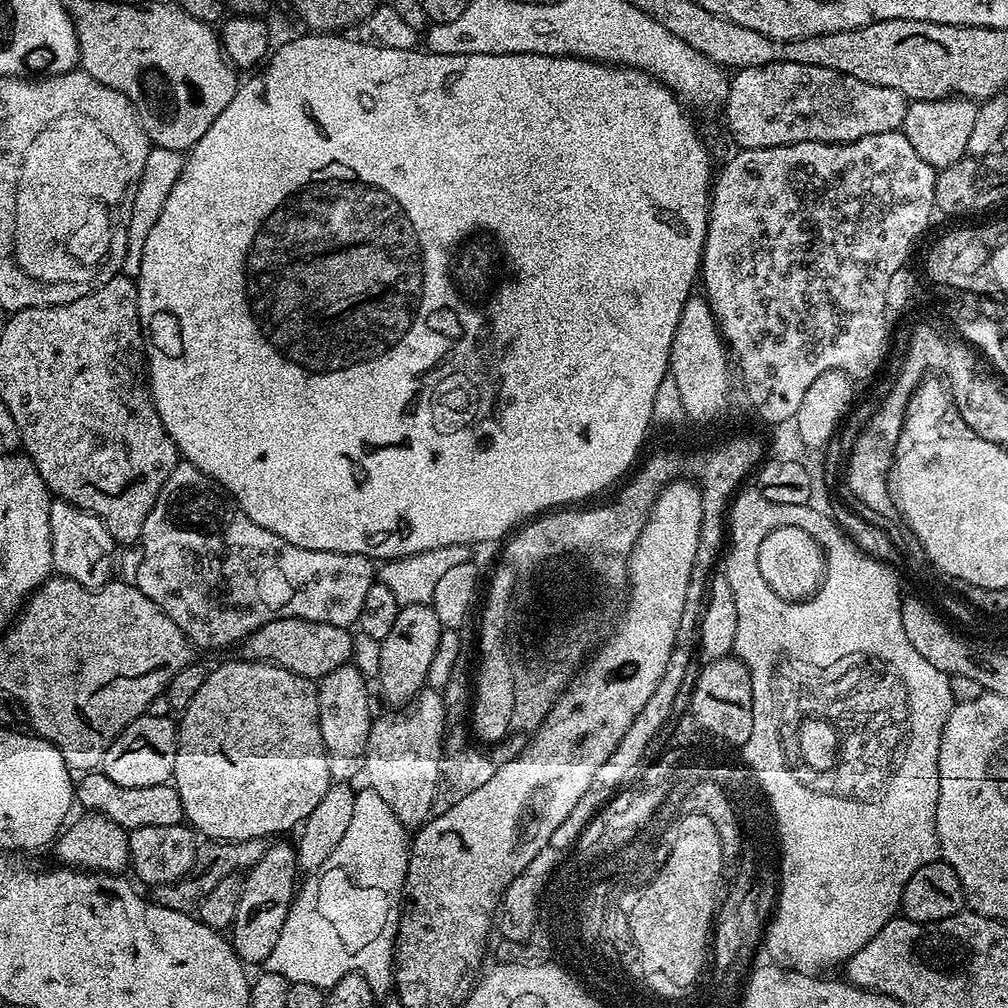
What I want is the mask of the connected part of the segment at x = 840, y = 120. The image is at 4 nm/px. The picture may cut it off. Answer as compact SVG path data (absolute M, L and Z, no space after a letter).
M775 60L761 68L739 69L731 77L722 109L735 147L742 149L773 148L807 140L849 144L870 134L903 129L908 106L904 95L890 90L890 86L874 86L826 66Z

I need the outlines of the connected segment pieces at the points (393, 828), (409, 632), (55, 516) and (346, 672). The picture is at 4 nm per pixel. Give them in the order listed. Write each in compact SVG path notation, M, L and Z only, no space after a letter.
M367 786L361 787L354 798L354 818L350 818L350 827L346 829L346 834L342 837L342 842L338 842L338 846L334 846L334 854L330 854L330 858L326 858L324 865L320 867L320 871L309 875L305 879L308 881L305 884L303 881L302 887L295 893L292 901L292 909L286 914L286 922L282 926L278 942L274 942L274 950L270 950L270 954L264 960L263 967L274 974L282 974L288 980L289 984L306 982L310 986L318 986L325 990L335 986L346 974L360 972L366 978L366 982L370 982L370 990L375 996L378 998L387 997L394 984L396 927L400 924L400 913L404 898L404 879L406 878L406 870L408 869L409 851L409 833L406 831L404 824L398 822L394 810L390 810L390 806L386 806L386 802L382 802L382 797L375 790Z
M405 604L401 607L390 634L379 641L380 692L386 699L404 705L416 699L427 685L427 670L438 649L441 631L440 619L438 614L434 614L431 604Z
M59 498L53 499L50 506L50 538L52 566L59 575L93 590L103 588L113 579L112 555L115 554L118 544L93 512Z
M349 662L338 666L338 670L330 670L330 674L318 681L316 689L322 742L328 751L330 774L336 782L352 782L356 775L361 775L374 719L372 704L368 701L368 684L354 665Z

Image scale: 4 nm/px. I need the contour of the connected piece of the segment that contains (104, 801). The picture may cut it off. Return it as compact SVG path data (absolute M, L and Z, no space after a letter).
M102 770L83 773L74 784L74 800L81 809L88 812L99 812L101 816L110 818L115 824L131 830L142 826L174 826L184 824L182 798L176 793L171 783L158 786L118 786L106 778Z

